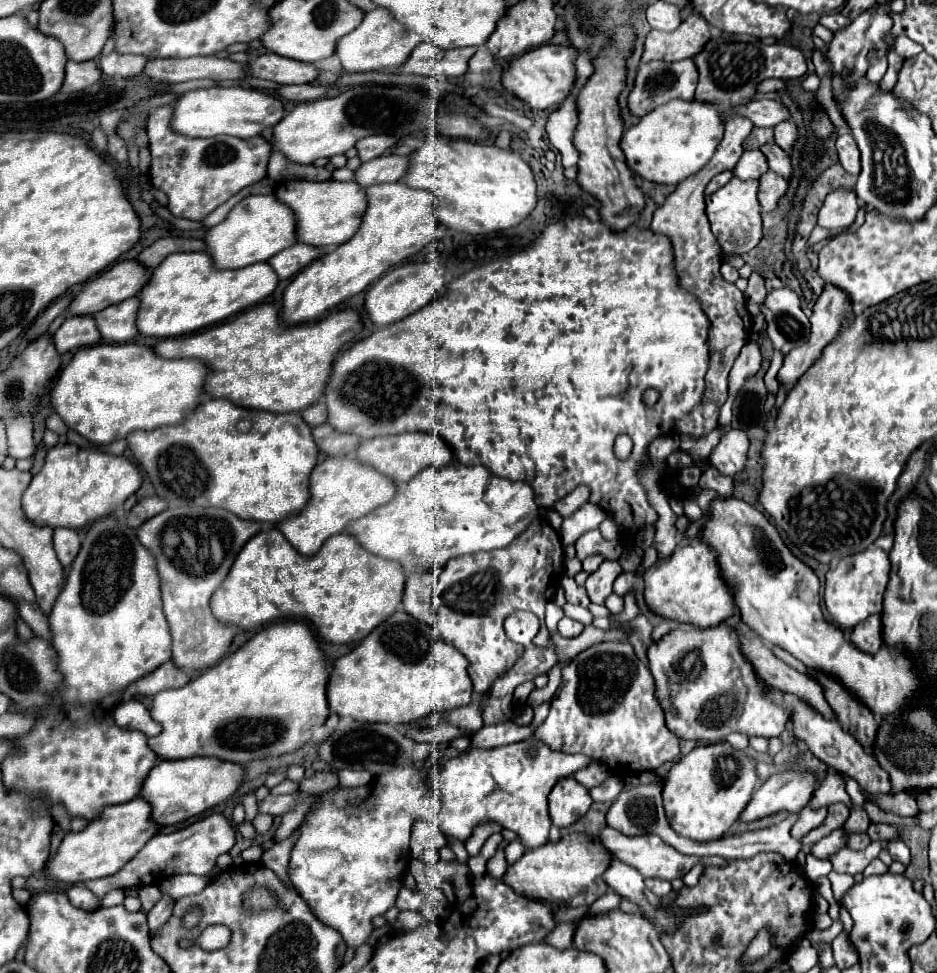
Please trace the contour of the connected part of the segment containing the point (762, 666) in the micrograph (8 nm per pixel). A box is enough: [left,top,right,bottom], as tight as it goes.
[740,636,838,720]

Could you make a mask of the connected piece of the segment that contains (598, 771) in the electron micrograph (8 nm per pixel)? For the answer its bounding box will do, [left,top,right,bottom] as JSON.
[574,762,610,788]

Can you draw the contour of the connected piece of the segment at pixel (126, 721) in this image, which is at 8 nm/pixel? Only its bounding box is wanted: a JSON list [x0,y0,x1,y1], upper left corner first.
[112,700,162,736]

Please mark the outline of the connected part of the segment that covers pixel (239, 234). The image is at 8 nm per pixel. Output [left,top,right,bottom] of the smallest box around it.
[204,194,296,270]

